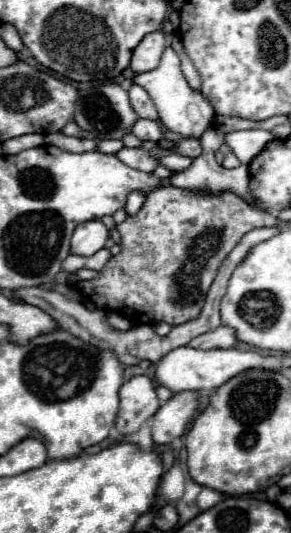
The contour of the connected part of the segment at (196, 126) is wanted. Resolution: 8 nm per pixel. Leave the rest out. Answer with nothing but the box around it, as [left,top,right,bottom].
[133,47,217,139]

